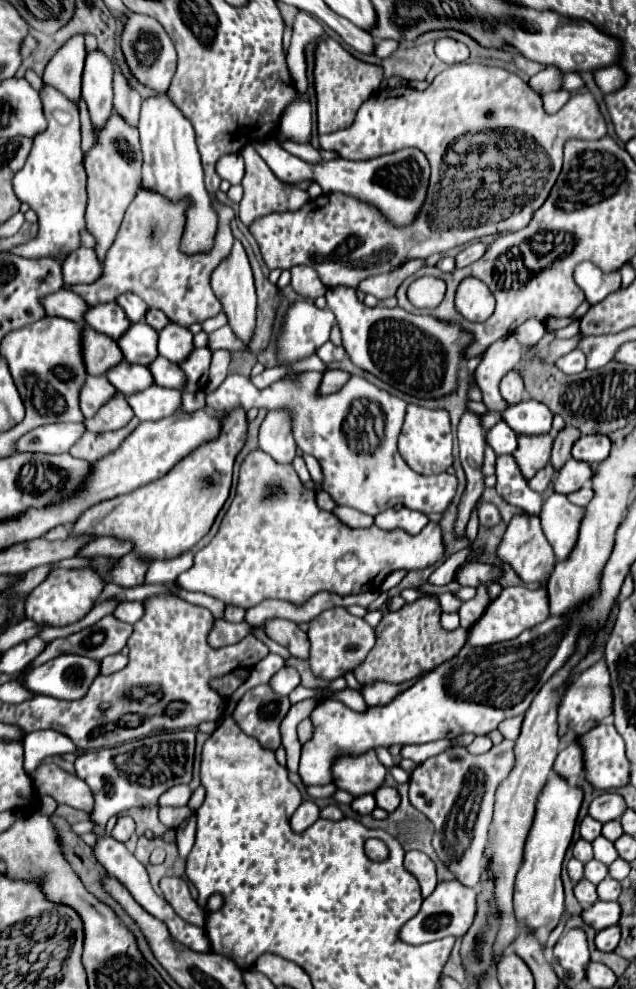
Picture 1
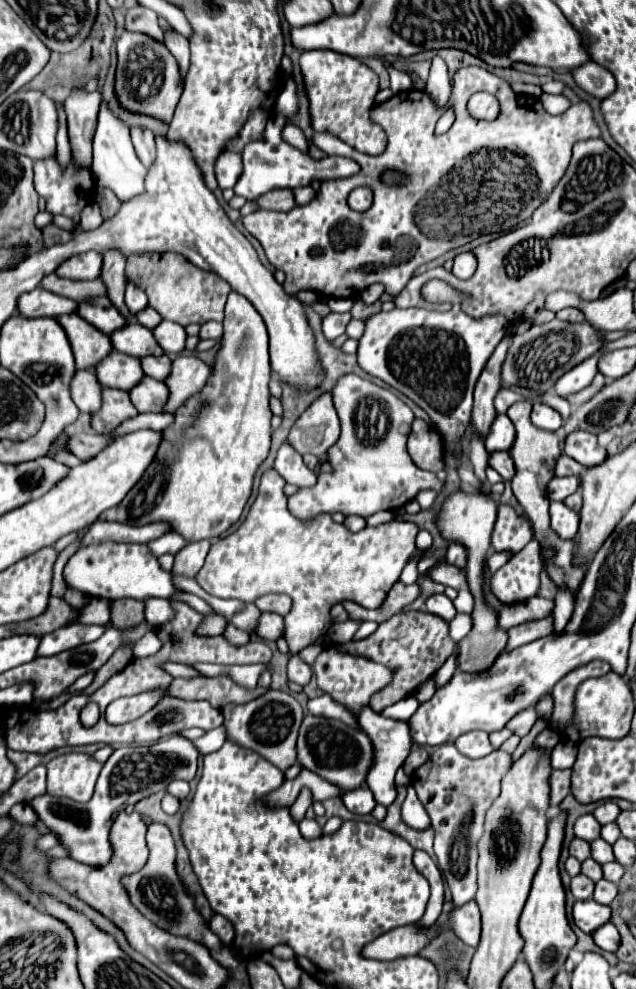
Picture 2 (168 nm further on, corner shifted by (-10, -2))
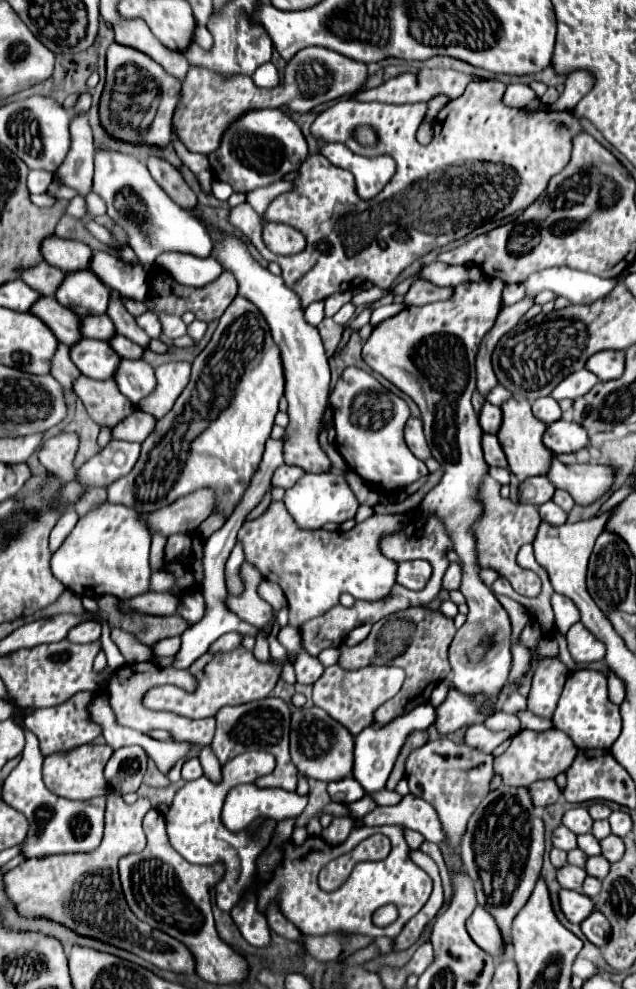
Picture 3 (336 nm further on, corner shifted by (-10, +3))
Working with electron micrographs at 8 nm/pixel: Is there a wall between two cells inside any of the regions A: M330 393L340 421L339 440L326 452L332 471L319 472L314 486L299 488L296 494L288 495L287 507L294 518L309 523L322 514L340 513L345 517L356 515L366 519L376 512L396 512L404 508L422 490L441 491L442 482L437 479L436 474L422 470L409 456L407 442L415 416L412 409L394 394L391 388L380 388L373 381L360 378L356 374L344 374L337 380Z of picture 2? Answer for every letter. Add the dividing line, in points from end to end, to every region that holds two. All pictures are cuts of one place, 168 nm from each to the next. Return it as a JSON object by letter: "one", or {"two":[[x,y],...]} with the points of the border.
{"A":"one"}

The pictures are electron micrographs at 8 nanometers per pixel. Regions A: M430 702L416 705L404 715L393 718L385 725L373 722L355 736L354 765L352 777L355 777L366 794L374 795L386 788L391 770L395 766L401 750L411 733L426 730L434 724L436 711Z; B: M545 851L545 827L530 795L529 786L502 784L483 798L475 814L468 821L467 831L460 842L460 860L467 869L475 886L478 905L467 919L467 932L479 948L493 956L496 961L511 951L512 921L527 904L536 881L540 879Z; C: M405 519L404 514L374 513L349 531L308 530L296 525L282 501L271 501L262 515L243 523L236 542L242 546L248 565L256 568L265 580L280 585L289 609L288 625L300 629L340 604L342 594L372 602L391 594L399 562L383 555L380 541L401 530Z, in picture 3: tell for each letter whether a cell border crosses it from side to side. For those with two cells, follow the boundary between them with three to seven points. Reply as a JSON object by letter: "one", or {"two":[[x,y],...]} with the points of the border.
{"A":"one","B":{"two":[[478,904],[496,922],[501,933],[503,948],[506,951]]},"C":"one"}

